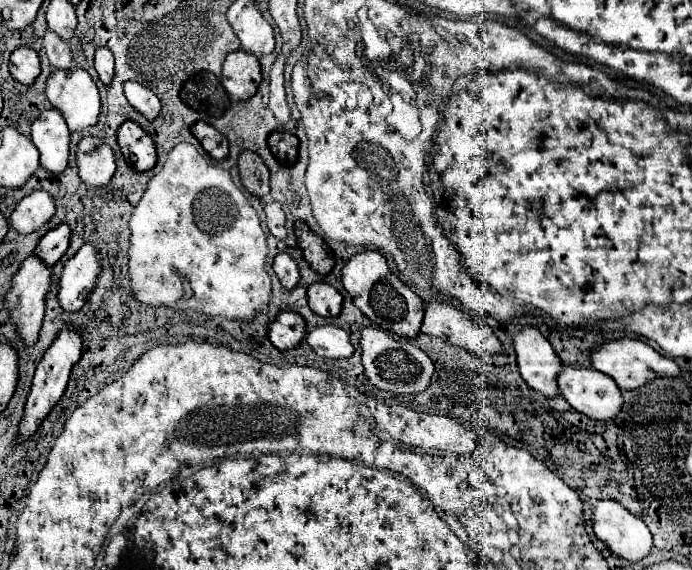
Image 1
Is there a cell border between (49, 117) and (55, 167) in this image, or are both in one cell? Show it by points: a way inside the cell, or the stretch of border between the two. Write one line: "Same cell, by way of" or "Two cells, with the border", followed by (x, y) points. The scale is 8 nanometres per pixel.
Same cell, by way of (52, 140)

